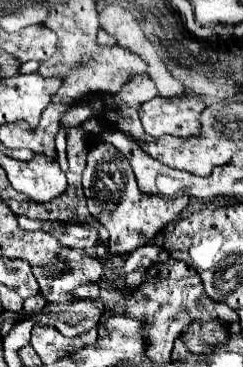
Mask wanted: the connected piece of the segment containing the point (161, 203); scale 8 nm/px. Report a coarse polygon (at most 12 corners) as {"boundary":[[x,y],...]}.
{"boundary":[[94,144],[82,176],[109,254],[148,244],[188,206],[188,194],[138,190],[114,146]]}

